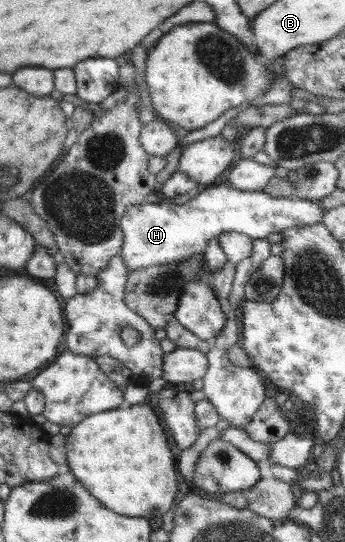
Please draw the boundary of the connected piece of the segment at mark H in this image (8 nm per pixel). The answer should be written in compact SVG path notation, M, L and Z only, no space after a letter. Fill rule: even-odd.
M229 183L202 187L185 205L157 202L142 203L130 206L121 219L123 233L122 252L120 253L129 271L153 265L164 265L175 261L186 260L192 256L202 257L212 239L217 239L224 232L236 232L256 239L267 239L271 233L279 233L296 229L300 226L310 226L321 222L326 210L320 204L303 198L276 198L260 191L240 191Z

